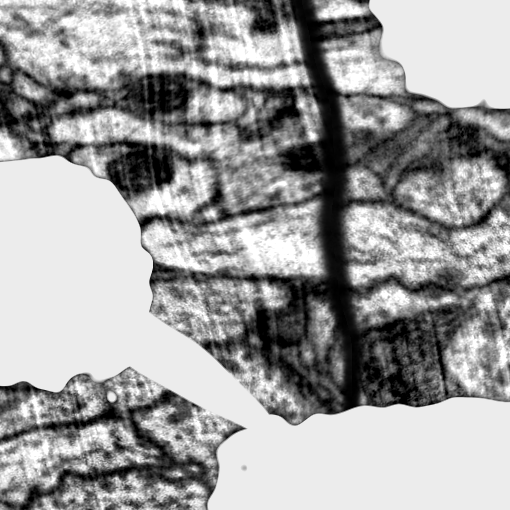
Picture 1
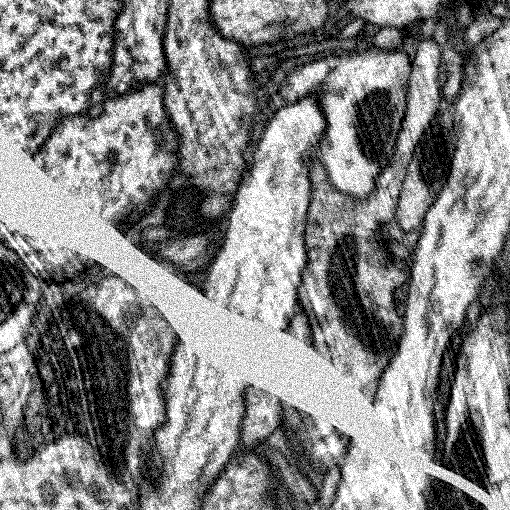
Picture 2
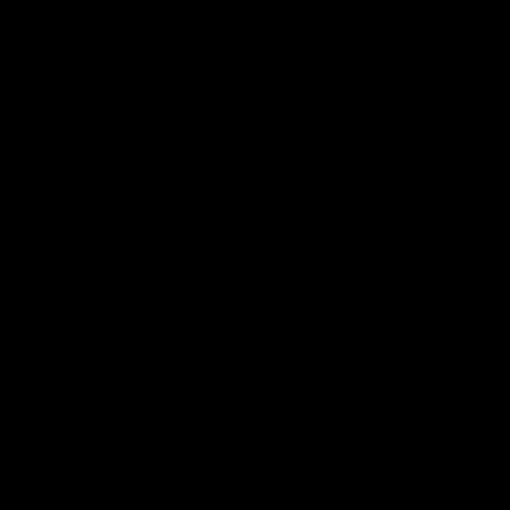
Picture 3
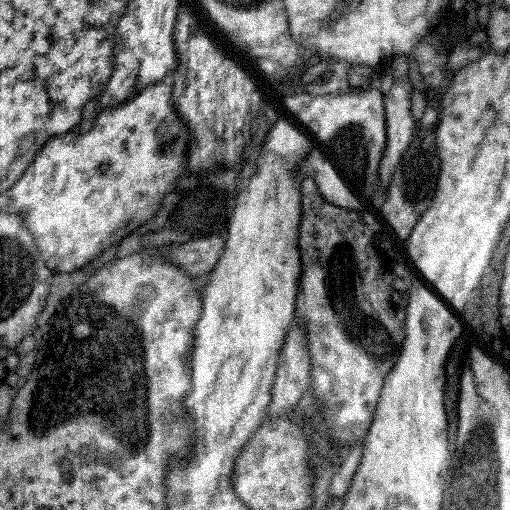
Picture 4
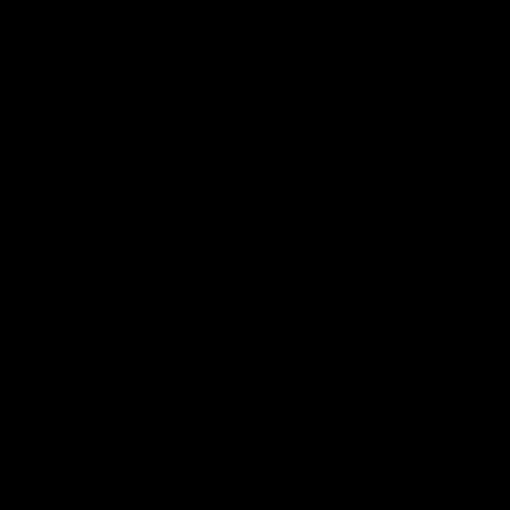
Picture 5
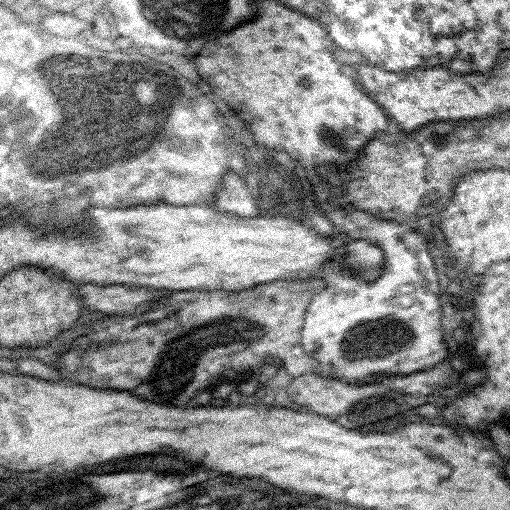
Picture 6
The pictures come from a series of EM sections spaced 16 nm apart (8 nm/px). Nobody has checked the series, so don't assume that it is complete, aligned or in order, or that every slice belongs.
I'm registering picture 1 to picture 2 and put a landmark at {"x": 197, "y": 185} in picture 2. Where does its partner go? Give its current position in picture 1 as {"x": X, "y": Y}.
{"x": 253, "y": 315}

